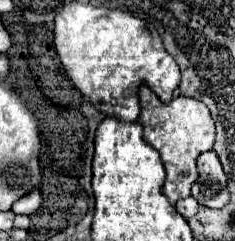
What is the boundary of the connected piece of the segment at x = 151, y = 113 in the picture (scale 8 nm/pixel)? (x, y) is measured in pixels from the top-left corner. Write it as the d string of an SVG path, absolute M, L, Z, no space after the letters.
M146 84L140 86L138 96L142 104L138 120L144 126L144 138L150 146L154 146L160 152L166 168L166 182L162 186L162 192L172 204L176 204L180 198L190 196L190 186L198 178L196 160L214 144L214 120L206 104L190 96L174 96L170 104L164 104Z

